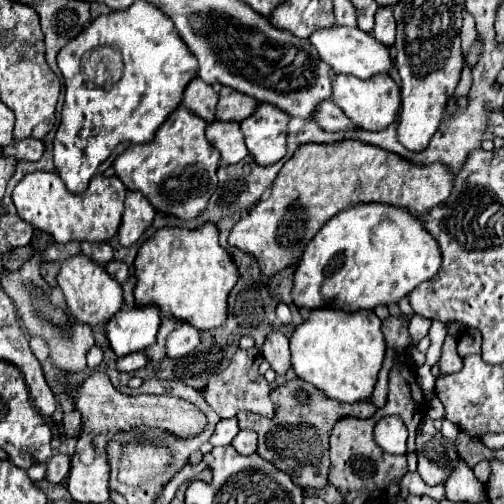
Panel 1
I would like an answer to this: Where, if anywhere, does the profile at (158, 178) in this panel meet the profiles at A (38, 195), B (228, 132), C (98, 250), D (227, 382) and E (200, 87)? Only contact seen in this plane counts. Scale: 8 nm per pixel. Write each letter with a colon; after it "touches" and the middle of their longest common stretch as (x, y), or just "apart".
A: touches (119, 179)
B: touches (212, 143)
C: apart
D: apart
E: touches (194, 113)

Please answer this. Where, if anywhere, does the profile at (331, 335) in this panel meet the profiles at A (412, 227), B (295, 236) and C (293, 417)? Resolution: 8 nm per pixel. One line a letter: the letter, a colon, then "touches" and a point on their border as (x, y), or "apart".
A: touches (343, 308)
B: apart
C: touches (336, 399)

